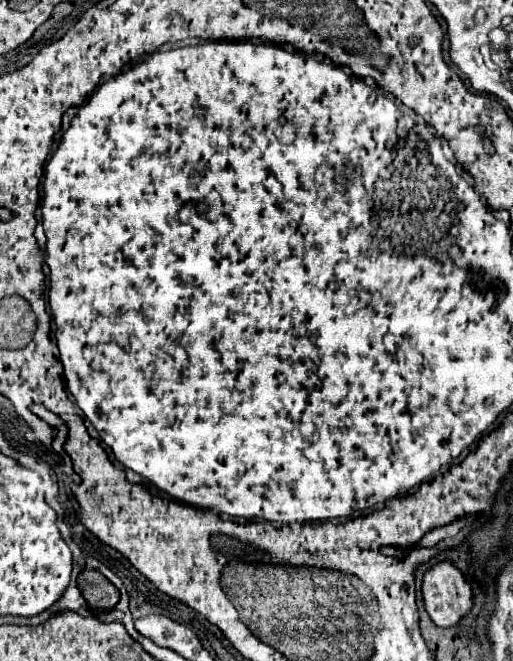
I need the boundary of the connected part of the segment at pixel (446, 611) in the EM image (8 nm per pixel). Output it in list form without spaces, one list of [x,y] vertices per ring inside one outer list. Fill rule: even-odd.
[[[451,561],[425,571],[421,585],[425,609],[437,627],[453,627],[471,609],[471,587]]]

